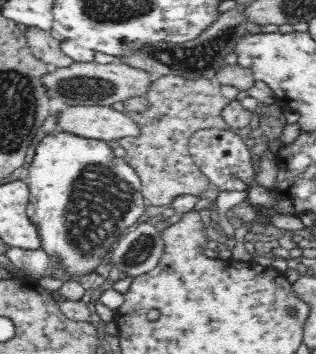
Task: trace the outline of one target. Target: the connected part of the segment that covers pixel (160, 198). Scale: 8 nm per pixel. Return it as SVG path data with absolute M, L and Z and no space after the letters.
M164 75L152 79L150 91L146 98L149 107L146 111L132 113L124 111L140 128L138 137L125 137L118 140L118 145L124 147L126 154L122 159L130 165L141 180L141 192L151 205L166 205L183 195L203 197L210 183L209 178L194 164L188 146L189 139L195 131L202 128L229 128L223 120L221 111L228 107L230 101L221 94L220 84L211 79L186 80L176 75Z

